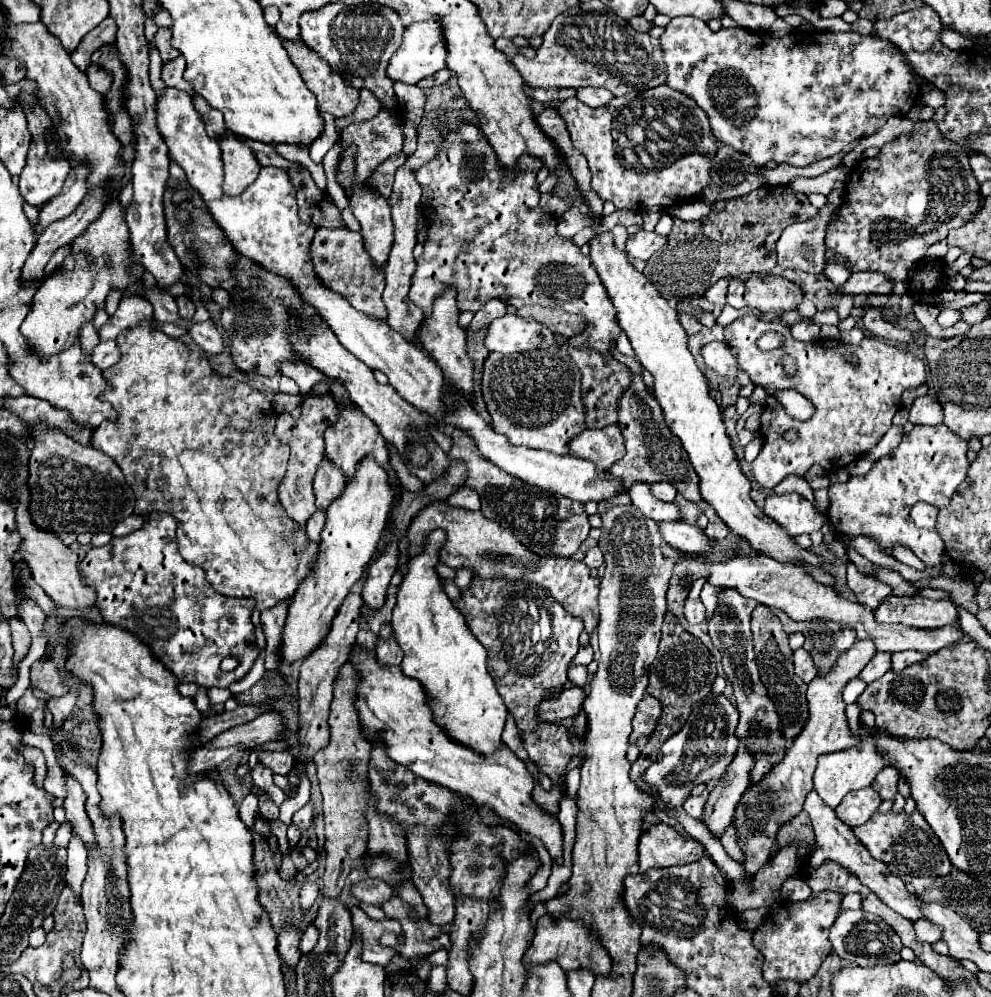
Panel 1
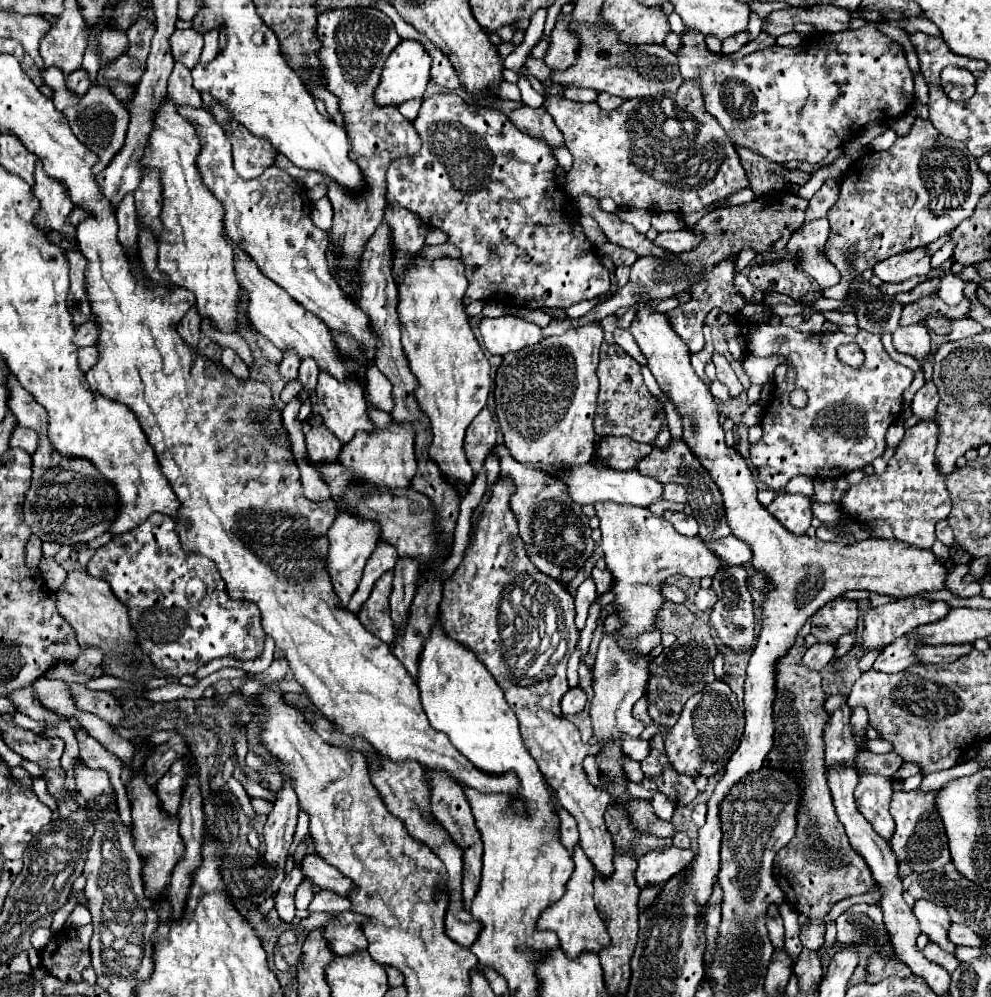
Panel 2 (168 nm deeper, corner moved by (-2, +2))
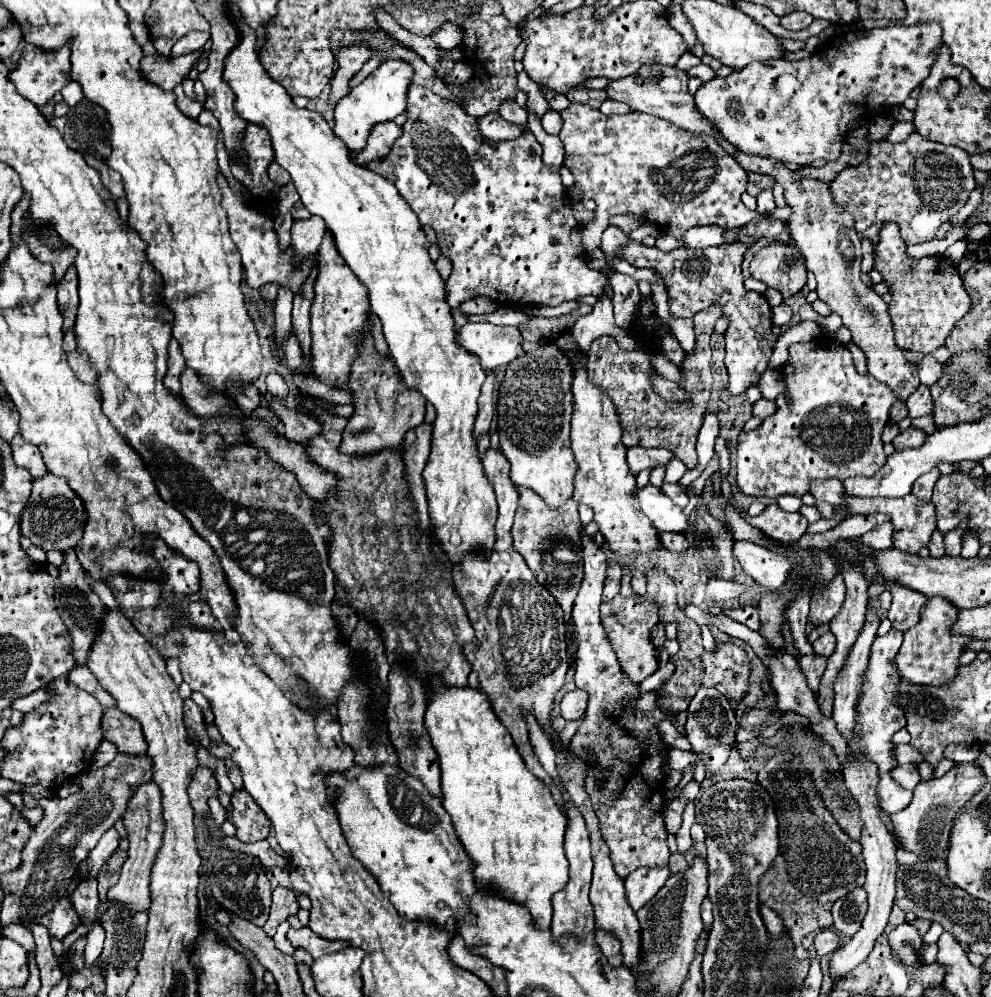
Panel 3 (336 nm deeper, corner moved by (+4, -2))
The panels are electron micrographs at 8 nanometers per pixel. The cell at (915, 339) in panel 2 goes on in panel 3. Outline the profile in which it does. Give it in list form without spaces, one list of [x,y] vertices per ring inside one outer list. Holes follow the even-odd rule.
[[[905,350],[903,354],[907,356],[907,360],[917,364],[921,384],[933,386],[939,380],[939,376],[943,376],[943,364],[937,362],[931,354],[919,354],[919,352],[911,352],[911,350]]]

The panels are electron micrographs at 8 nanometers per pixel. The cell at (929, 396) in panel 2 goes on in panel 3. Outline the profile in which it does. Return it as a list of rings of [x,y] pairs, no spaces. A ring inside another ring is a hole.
[[[921,384],[921,386],[915,390],[915,394],[911,394],[911,398],[907,400],[907,408],[909,408],[909,416],[911,416],[911,418],[931,414],[933,400],[931,400],[929,388]]]

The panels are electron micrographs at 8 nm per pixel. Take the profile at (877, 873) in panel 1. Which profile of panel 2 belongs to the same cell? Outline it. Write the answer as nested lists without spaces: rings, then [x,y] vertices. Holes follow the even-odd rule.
[[[917,900],[913,906],[913,916],[917,918],[921,932],[927,934],[931,942],[939,944],[947,952],[953,952],[955,944],[951,944],[947,938],[951,920],[949,920],[949,914],[945,912],[945,908],[933,904],[931,900]]]

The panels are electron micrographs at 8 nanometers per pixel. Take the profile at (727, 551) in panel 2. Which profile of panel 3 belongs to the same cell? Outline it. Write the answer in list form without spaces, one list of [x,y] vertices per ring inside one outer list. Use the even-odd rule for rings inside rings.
[[[737,540],[733,544],[733,554],[741,562],[743,570],[765,590],[781,588],[789,576],[791,562],[775,550]]]

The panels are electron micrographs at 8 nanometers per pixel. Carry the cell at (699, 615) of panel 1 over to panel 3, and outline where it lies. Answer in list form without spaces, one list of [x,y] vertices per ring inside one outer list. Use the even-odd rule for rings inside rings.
[[[713,578],[707,584],[707,596],[715,602],[725,602],[725,600],[733,600],[737,596],[741,596],[745,592],[745,584],[737,584],[737,582],[729,582],[729,580],[719,580]]]

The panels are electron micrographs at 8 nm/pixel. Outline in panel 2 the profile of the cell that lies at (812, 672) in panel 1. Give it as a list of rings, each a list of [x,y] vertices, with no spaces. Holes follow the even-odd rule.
[[[815,644],[807,648],[803,656],[803,666],[815,672],[821,672],[835,656],[835,646],[833,644]]]

